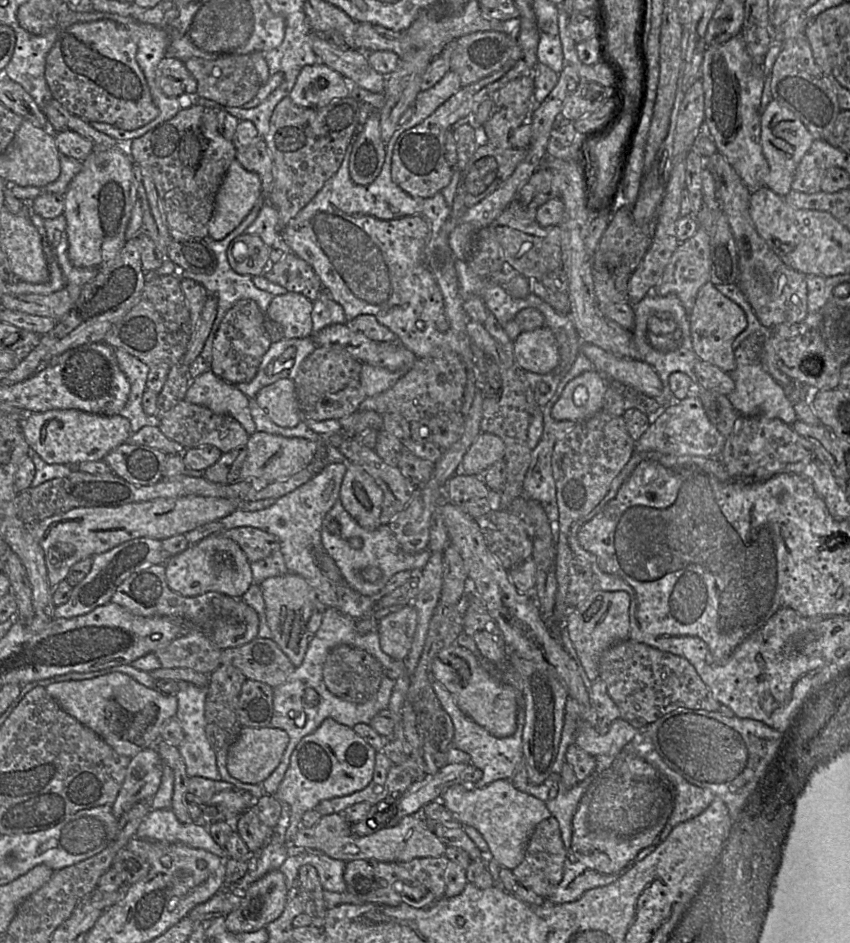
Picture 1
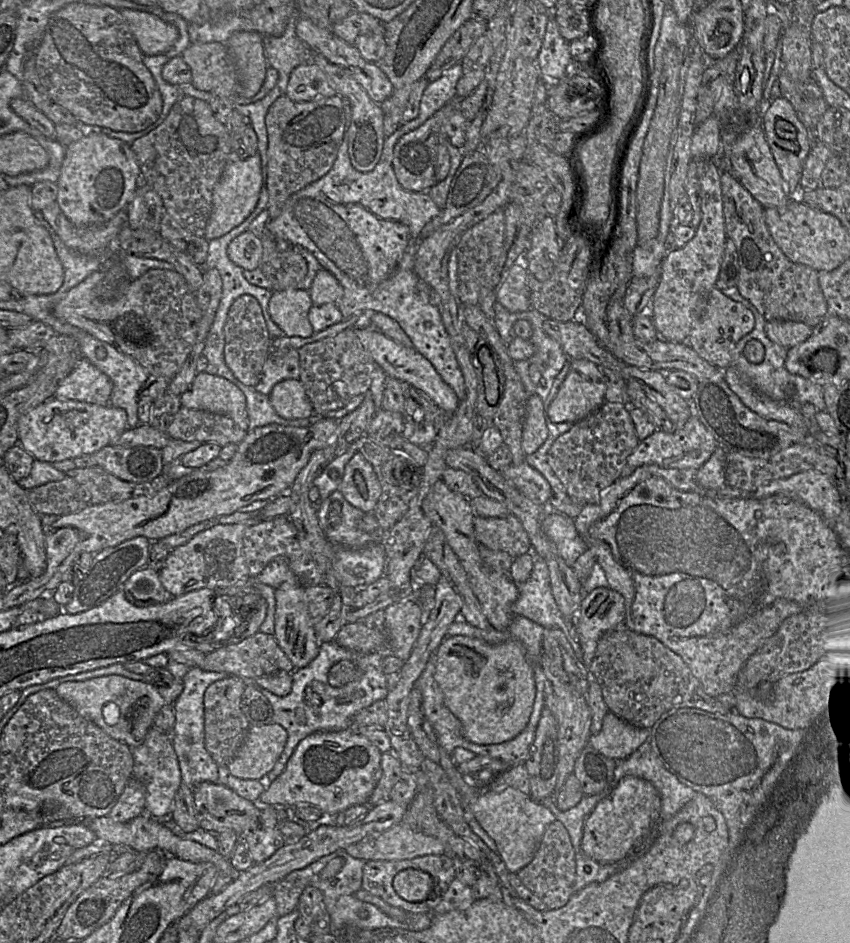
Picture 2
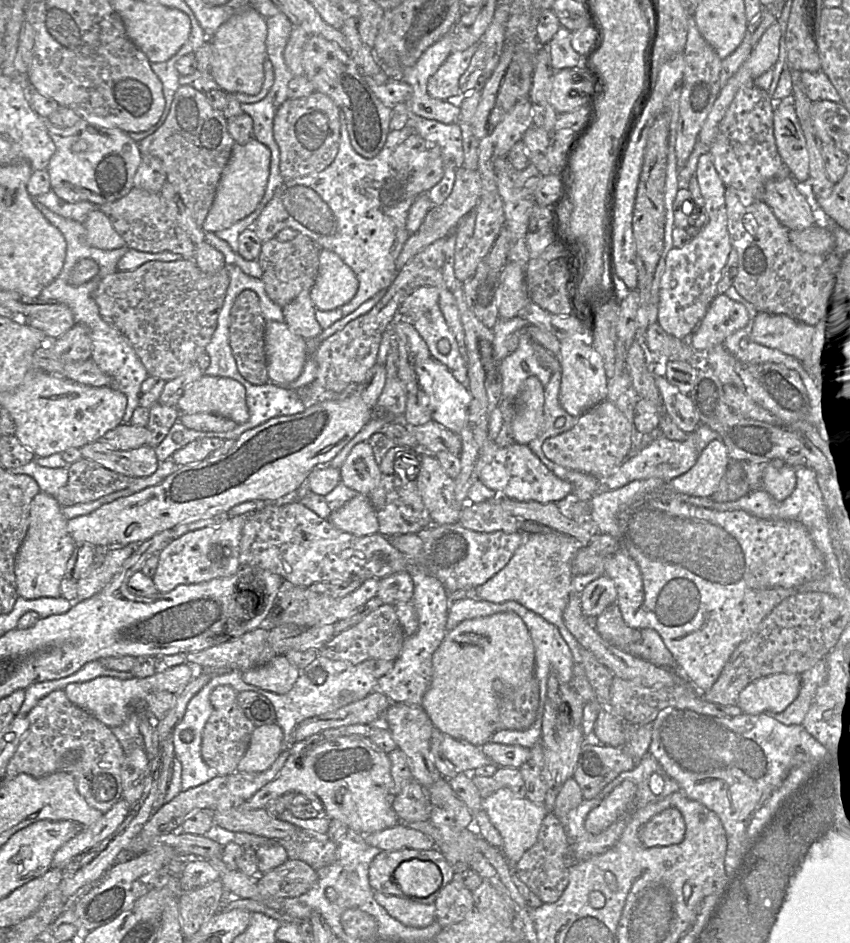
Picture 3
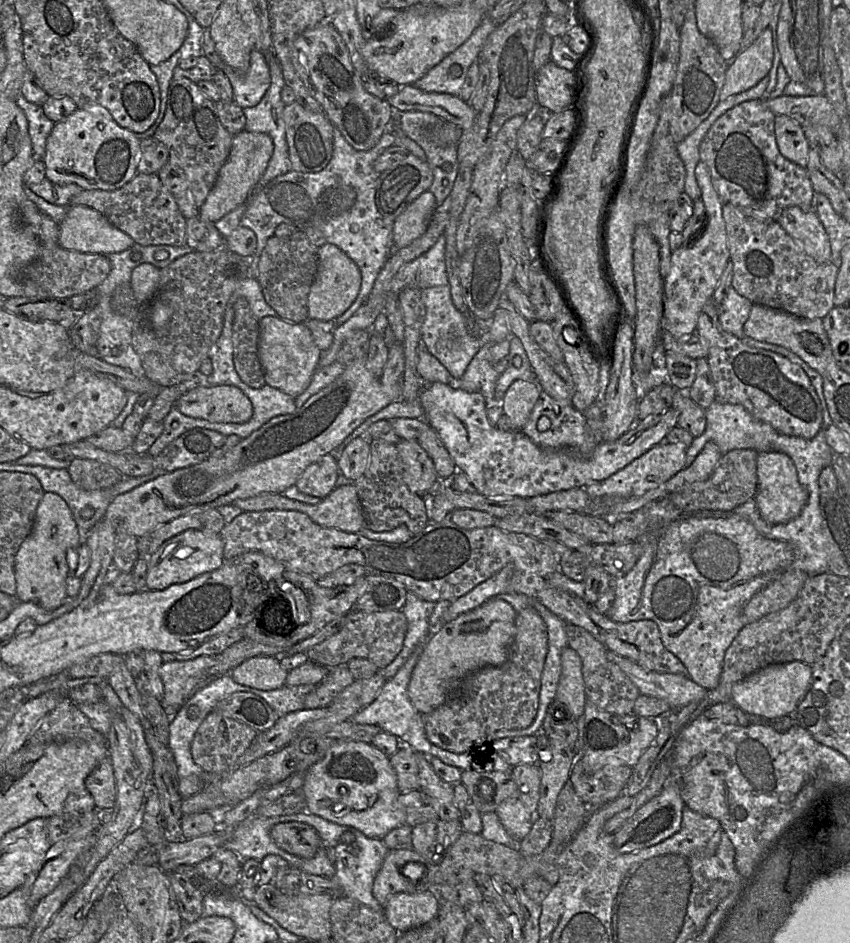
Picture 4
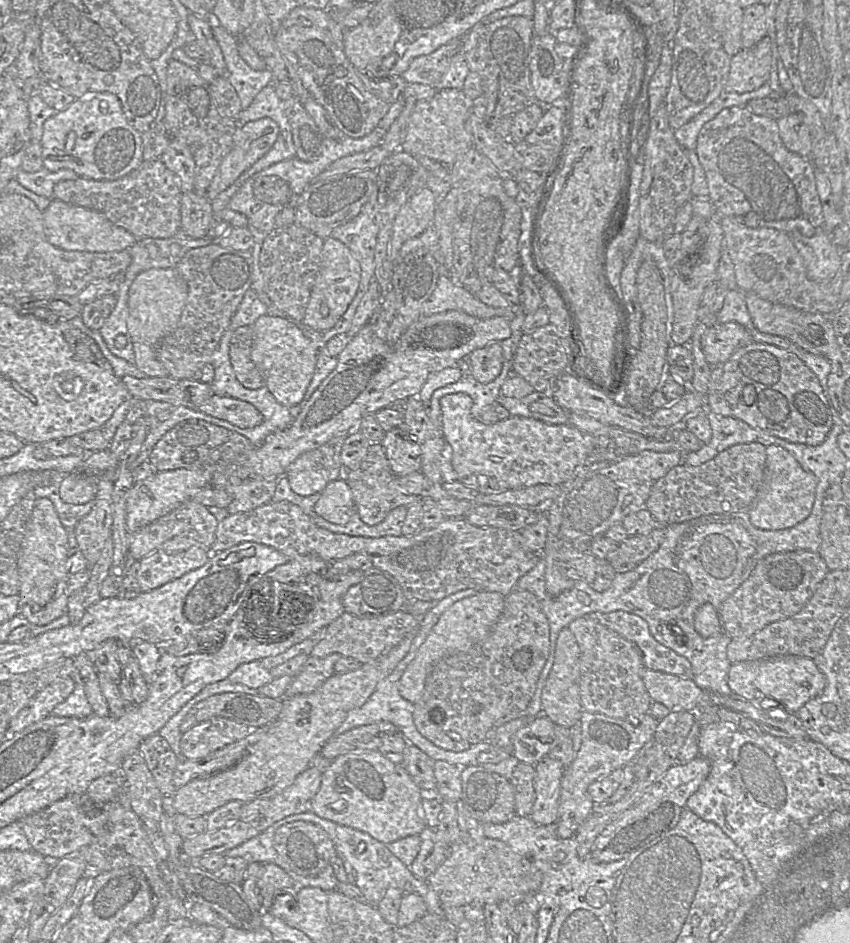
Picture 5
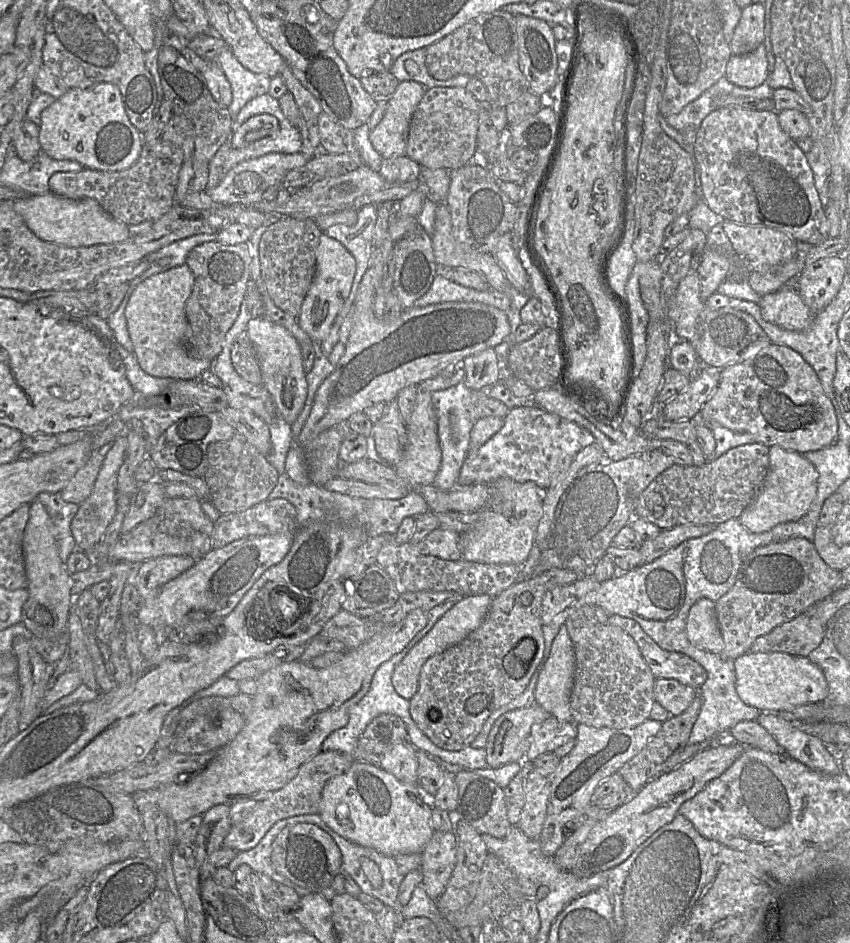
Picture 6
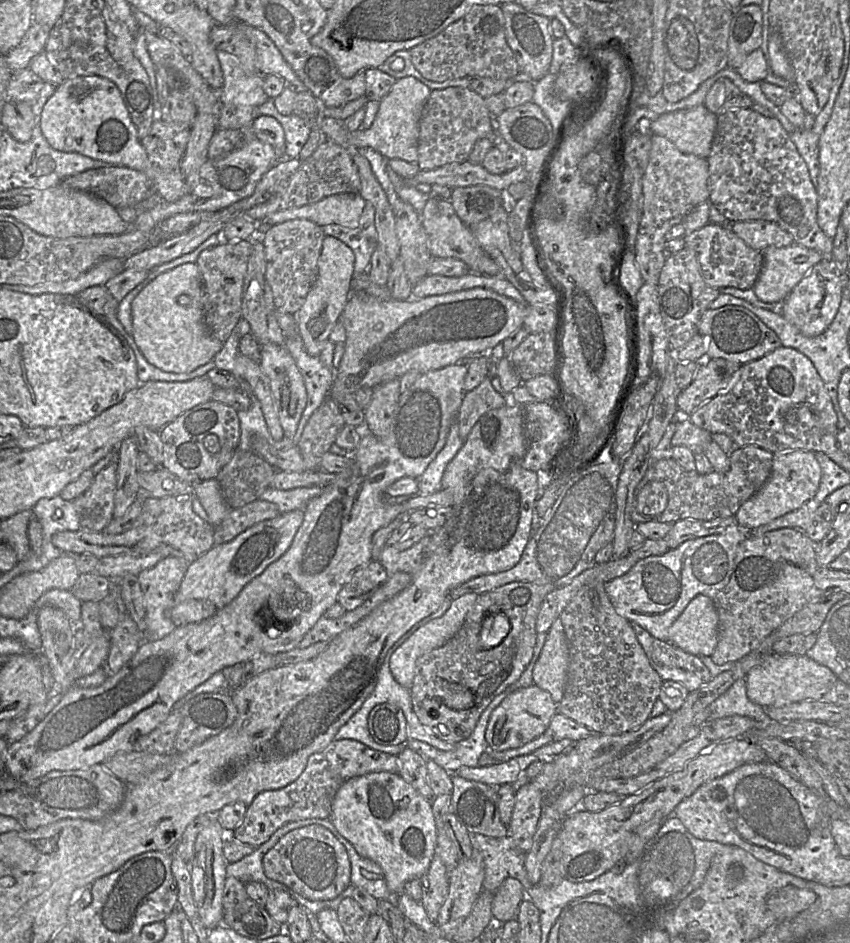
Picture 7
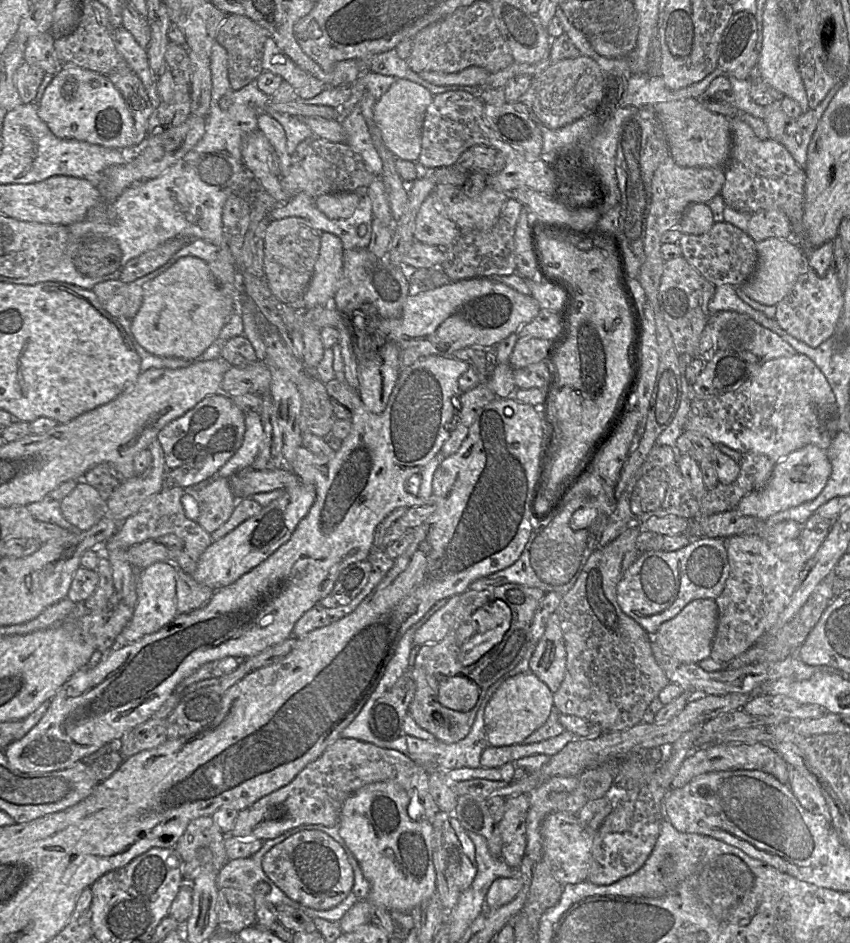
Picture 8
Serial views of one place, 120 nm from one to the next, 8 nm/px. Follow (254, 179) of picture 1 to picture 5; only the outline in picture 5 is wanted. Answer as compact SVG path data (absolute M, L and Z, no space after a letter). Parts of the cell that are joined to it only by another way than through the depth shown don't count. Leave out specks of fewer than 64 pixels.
M261 118L237 127L231 149L207 189L206 196L210 204L219 193L273 147L279 133L279 126L270 118Z

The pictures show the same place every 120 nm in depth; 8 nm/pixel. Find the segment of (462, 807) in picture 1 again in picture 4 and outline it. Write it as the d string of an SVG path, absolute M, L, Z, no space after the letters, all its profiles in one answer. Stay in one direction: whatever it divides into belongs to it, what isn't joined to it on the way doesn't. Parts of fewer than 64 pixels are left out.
M518 798L502 802L495 813L508 833L517 840L527 836L535 817L535 814L530 813Z

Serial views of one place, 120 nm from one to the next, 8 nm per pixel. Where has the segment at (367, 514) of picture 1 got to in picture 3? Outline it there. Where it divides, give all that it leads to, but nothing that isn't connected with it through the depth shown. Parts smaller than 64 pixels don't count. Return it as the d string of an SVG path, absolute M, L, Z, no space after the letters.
M368 441L356 444L340 468L340 479L348 488L367 495L381 478L379 465Z

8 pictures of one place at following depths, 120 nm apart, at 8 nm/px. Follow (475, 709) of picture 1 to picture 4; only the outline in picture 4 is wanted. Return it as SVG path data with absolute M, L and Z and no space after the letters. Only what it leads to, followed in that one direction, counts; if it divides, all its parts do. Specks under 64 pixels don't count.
M491 599L445 623L426 641L412 671L408 697L413 706L421 714L429 714L442 705L450 692L470 674L505 663L516 632L516 615L508 602Z

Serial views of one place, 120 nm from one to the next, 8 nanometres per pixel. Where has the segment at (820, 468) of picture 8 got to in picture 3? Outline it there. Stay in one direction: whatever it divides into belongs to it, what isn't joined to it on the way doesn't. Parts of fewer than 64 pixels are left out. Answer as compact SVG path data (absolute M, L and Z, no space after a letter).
M772 460L765 467L762 484L773 499L783 501L796 487L796 468L782 460Z

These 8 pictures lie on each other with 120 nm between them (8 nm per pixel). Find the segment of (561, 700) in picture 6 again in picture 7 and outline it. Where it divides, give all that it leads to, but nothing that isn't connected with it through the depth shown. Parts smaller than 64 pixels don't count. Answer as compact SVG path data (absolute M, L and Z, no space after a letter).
M559 617L547 631L546 640L533 669L534 684L549 692L556 704L564 695L569 663L568 641Z

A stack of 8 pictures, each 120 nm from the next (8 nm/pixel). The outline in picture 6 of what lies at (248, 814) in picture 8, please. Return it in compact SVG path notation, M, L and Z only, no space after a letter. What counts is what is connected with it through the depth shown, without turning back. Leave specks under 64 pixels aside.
M320 751L303 763L297 775L284 787L257 801L255 809L246 818L233 823L224 838L223 847L236 851L250 850L259 844L276 822L298 815L318 814L325 785L332 778L346 772L355 761L351 755L339 751Z

